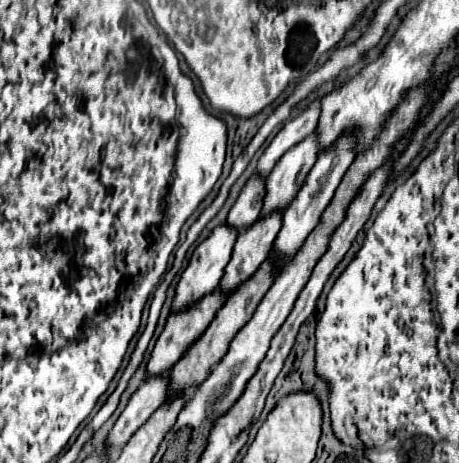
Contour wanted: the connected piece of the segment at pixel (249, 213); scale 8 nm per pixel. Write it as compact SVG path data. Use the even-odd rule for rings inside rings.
M256 173L246 181L240 197L228 213L226 223L236 227L238 231L250 227L260 217L260 205L264 203L264 181L256 177Z

